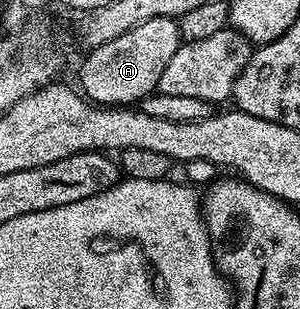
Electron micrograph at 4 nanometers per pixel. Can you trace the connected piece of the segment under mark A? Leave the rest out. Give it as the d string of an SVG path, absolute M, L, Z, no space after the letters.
M176 18L149 19L149 23L141 23L141 27L133 27L133 31L125 31L118 39L90 50L79 69L78 88L88 102L100 107L134 106L158 90L161 74L169 59L177 55L180 44Z

